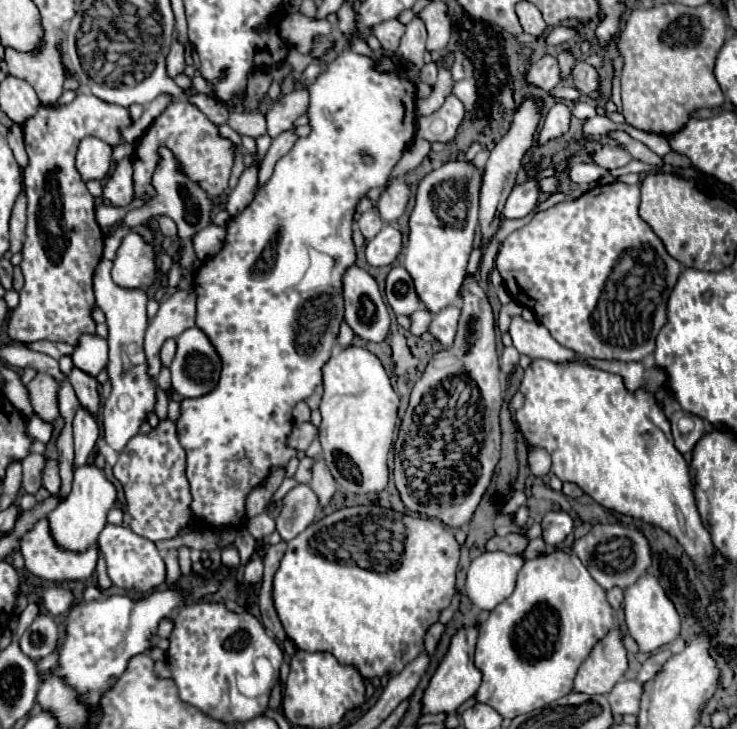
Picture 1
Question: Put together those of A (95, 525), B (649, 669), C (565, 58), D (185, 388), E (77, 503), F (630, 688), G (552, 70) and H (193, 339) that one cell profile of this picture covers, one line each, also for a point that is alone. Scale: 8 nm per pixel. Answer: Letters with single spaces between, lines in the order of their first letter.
A E
B
C
D H
F
G

